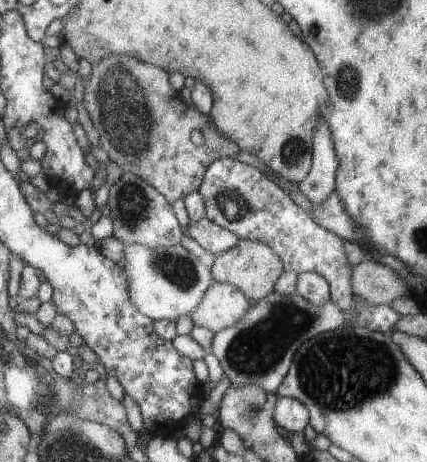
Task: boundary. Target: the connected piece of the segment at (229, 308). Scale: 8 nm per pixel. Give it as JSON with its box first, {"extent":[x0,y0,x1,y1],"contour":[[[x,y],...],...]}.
{"extent":[189,281,252,333],"contour":[[[214,281],[189,316],[194,325],[204,326],[217,333],[244,316],[252,306],[248,299],[237,286]]]}

